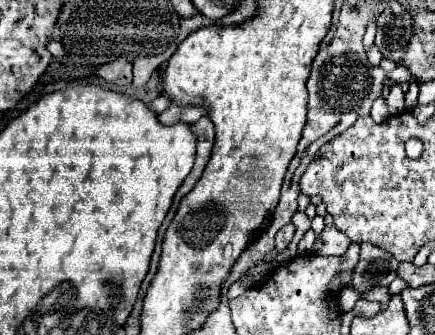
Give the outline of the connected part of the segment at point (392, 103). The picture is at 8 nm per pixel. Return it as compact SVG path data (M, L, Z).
M394 84L394 86L390 88L386 100L388 100L388 110L390 110L390 114L400 114L400 112L404 112L404 92L402 92L400 84Z

